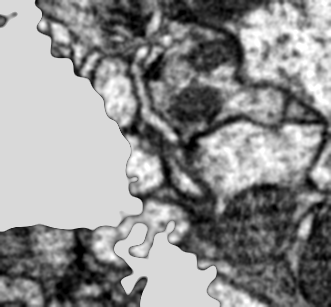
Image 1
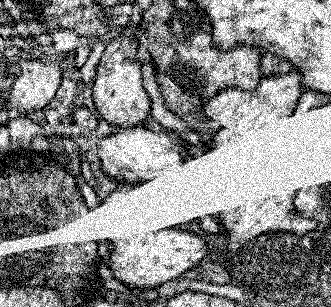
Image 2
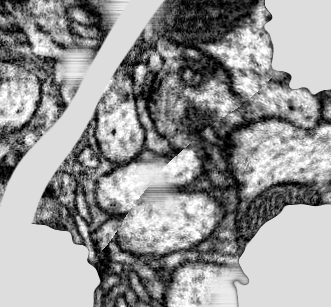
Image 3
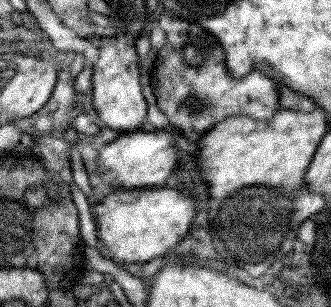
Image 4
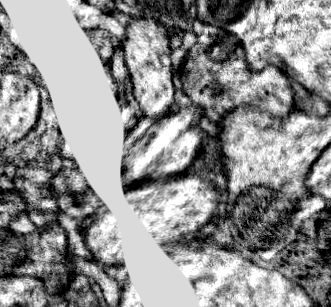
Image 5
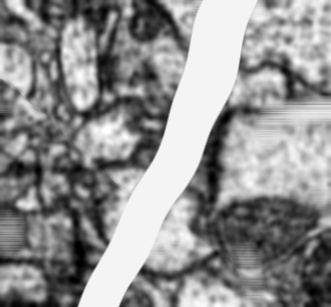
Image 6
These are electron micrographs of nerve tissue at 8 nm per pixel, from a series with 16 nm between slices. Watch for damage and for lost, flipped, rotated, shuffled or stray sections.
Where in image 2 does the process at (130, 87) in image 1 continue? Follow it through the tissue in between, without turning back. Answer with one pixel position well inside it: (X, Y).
(118, 91)

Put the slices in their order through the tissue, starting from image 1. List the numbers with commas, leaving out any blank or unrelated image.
1, 2, 3, 4, 5, 6

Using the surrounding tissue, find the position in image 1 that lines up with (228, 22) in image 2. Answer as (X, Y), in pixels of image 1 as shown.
(257, 56)

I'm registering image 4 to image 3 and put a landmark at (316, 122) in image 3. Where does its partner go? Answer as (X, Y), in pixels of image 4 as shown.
(275, 112)

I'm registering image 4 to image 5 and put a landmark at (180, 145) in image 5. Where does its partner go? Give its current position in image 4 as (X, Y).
(157, 161)

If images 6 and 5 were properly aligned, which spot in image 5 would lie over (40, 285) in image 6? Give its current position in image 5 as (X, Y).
(40, 297)

